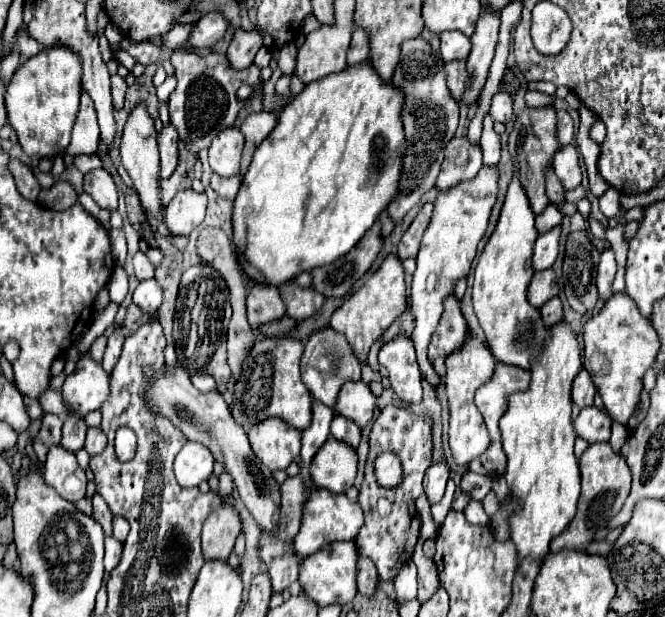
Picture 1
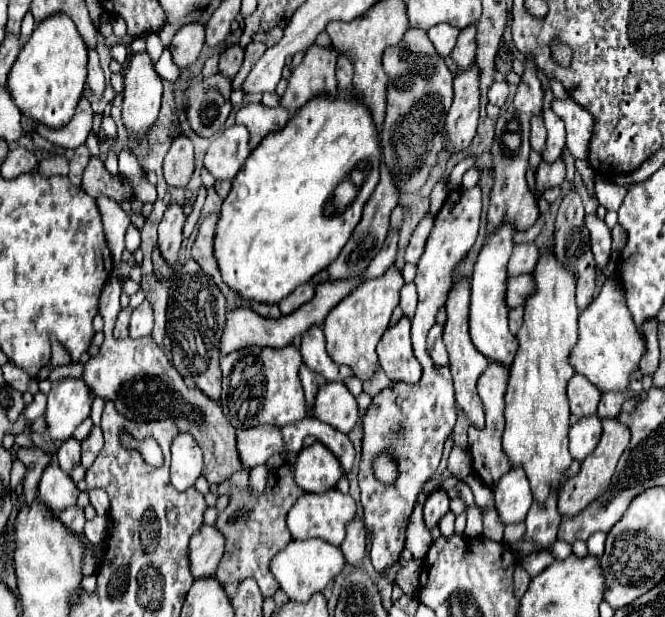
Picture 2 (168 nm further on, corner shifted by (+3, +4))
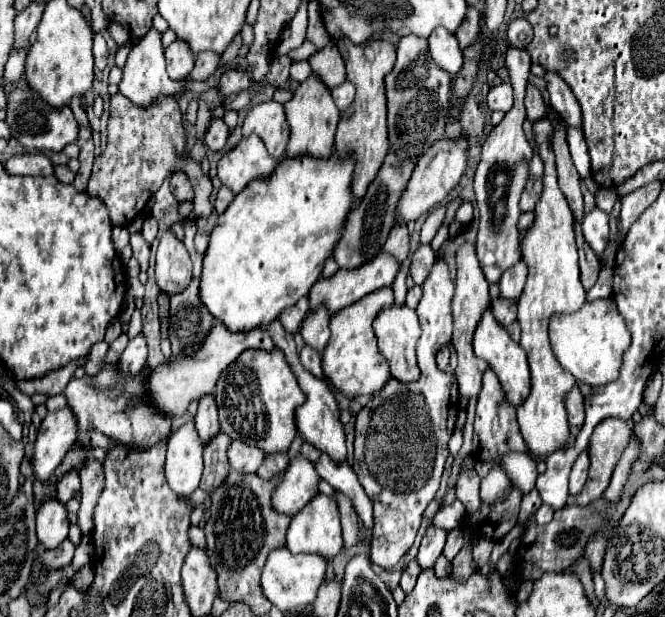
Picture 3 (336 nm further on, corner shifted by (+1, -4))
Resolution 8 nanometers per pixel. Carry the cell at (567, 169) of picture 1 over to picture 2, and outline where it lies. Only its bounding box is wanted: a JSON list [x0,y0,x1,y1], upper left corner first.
[536,157,566,193]

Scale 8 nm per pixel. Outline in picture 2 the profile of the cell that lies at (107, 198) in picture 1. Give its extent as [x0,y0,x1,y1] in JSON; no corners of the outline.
[96,197,130,261]

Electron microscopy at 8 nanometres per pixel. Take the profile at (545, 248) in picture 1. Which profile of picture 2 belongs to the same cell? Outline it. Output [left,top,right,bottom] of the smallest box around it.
[508,245,540,277]

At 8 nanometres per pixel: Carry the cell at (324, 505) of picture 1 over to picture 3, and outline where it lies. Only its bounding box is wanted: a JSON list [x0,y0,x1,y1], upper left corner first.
[286,493,342,559]

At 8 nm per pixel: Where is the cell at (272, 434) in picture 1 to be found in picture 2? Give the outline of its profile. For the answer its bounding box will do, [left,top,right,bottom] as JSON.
[236,425,286,467]

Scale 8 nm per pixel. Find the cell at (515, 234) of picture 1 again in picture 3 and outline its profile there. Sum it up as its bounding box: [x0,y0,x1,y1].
[474,309,530,407]

